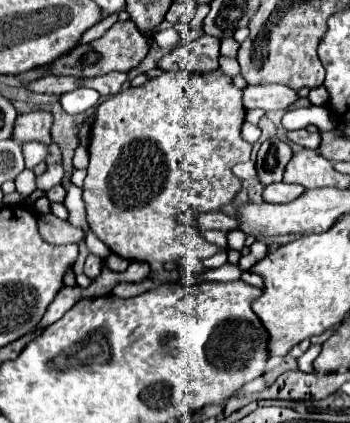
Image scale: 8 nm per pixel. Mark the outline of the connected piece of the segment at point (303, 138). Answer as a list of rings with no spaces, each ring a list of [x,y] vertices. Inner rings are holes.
[[[306,129],[288,131],[288,137],[290,137],[290,141],[294,141],[296,145],[300,145],[304,149],[318,149],[318,145],[322,141],[322,135],[318,131],[316,133],[308,133]]]

